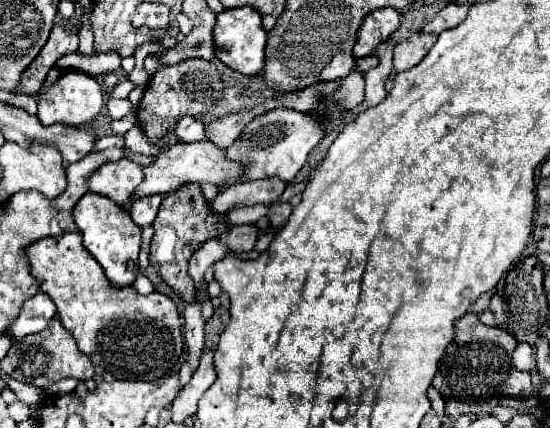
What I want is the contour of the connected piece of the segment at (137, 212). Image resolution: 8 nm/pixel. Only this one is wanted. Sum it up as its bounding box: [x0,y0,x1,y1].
[131,194,165,226]

